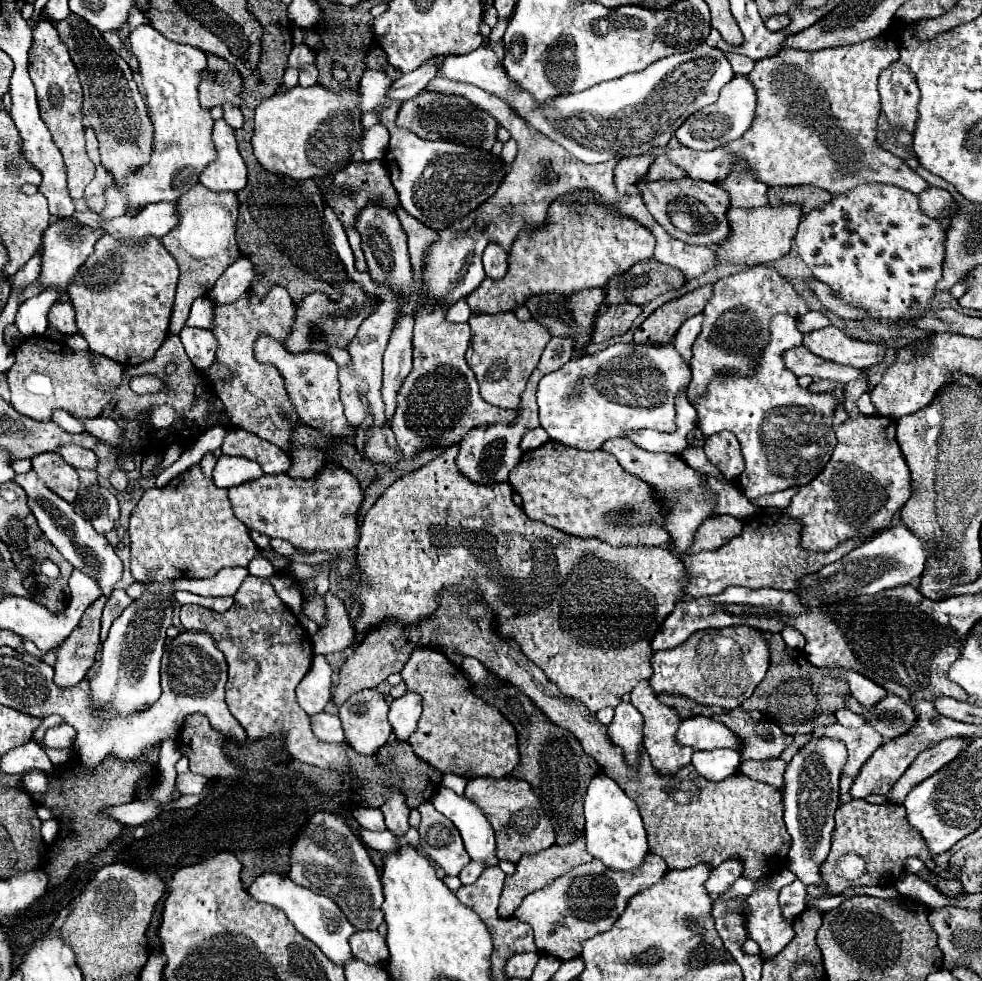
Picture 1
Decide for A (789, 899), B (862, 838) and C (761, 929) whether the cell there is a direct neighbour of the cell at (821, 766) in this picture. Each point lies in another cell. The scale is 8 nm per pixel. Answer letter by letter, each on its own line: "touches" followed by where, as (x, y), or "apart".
A: touches (801, 881)
B: touches (828, 851)
C: touches (791, 871)

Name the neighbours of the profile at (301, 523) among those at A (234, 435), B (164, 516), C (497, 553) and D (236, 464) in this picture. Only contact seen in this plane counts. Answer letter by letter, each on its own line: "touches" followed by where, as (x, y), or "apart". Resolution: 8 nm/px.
A: touches (275, 474)
B: touches (235, 514)
C: touches (357, 558)
D: touches (246, 481)

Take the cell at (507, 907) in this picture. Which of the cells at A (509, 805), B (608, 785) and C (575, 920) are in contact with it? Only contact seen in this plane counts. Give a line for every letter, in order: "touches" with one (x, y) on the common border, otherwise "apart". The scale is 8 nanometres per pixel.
A: touches (534, 852)
B: touches (586, 847)
C: touches (548, 883)

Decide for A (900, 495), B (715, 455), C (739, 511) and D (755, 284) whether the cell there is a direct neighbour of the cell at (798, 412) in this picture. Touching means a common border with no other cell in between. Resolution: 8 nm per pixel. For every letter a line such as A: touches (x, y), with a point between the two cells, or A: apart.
A: touches (825, 464)
B: touches (739, 445)
C: touches (742, 491)
D: touches (759, 360)

